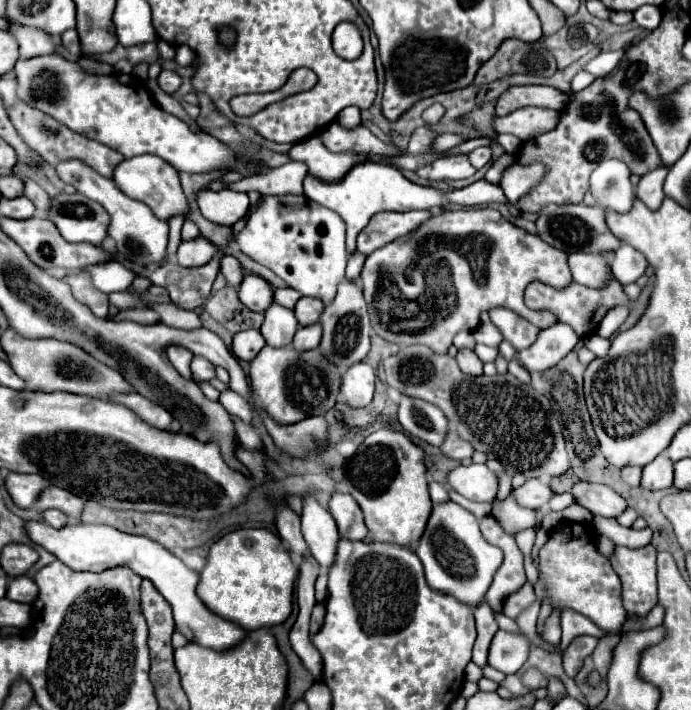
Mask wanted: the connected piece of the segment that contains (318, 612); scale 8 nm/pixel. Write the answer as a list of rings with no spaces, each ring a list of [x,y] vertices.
[[[315,604],[313,616],[311,616],[311,634],[319,632],[319,628],[323,626],[323,618],[325,618],[325,606],[323,604]]]

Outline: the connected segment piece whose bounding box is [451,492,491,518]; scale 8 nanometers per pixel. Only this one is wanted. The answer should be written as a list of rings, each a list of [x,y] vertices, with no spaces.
[[[451,492],[451,500],[453,502],[457,502],[459,506],[463,506],[465,510],[469,510],[473,516],[477,516],[477,518],[483,518],[483,516],[487,516],[489,512],[491,512],[491,504],[481,504],[481,502],[471,502],[471,500],[467,500],[467,498],[463,498],[463,496],[459,496],[457,492]]]

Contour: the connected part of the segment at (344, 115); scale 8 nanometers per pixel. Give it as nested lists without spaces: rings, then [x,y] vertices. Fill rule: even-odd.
[[[355,106],[345,108],[345,110],[337,116],[337,122],[339,122],[341,126],[345,126],[345,128],[355,128],[355,126],[359,126],[359,122],[361,122],[359,110],[357,110]]]

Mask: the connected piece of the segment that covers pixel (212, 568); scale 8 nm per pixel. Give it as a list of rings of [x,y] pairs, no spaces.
[[[239,528],[227,532],[221,540],[211,544],[207,566],[201,572],[201,580],[197,586],[197,594],[203,602],[207,602],[207,608],[211,608],[211,612],[219,614],[229,622],[239,624],[245,632],[249,632],[257,628],[271,628],[289,618],[293,610],[293,590],[297,576],[299,576],[299,566],[293,562],[289,548],[285,548],[283,540],[277,534],[265,528]]]

